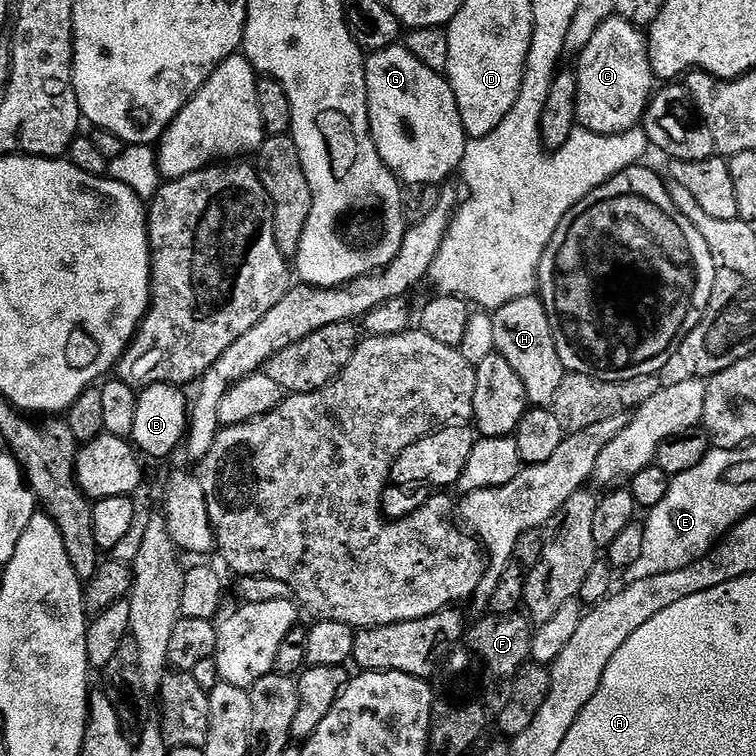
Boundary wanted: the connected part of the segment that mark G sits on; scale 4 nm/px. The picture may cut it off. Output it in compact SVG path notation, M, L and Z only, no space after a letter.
M399 43L391 44L381 52L371 53L364 69L368 87L368 128L372 131L372 141L382 162L405 185L443 185L447 181L444 179L459 169L466 143L454 90L447 79L441 73L422 66L422 62L418 62L418 58L414 58L414 54L407 52Z

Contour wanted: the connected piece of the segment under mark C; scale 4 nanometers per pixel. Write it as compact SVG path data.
M613 18L602 22L598 30L594 30L594 38L585 46L583 52L579 53L580 65L574 68L576 73L576 119L579 127L589 128L589 133L597 136L616 136L620 132L628 132L637 127L643 121L644 110L648 101L654 95L654 77L652 68L648 65L648 45L634 41L642 36L641 29L628 20Z

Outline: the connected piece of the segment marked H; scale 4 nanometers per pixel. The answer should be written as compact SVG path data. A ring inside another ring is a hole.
M539 295L523 296L506 302L506 306L495 309L492 316L492 344L495 351L506 362L510 362L514 374L522 378L522 386L528 395L529 405L548 408L558 394L558 386L564 380L566 369L554 342L550 318Z

